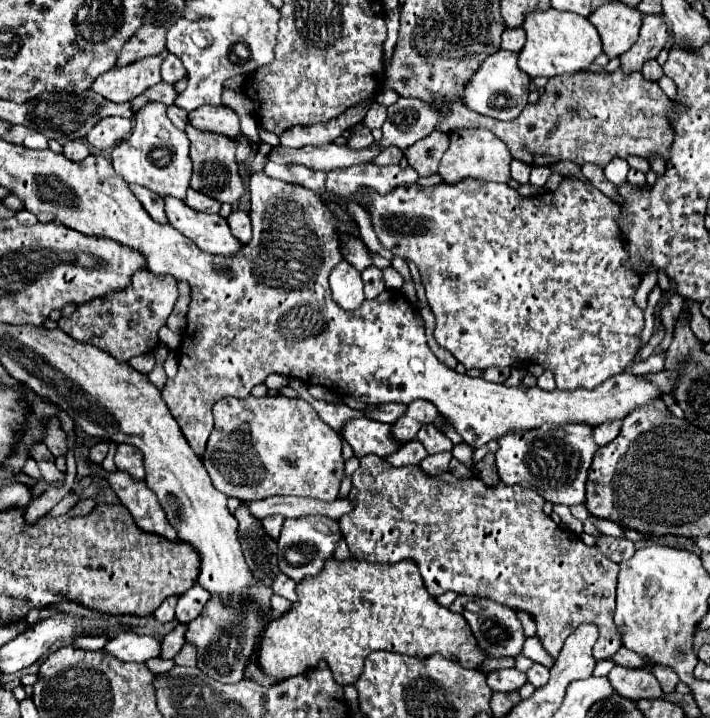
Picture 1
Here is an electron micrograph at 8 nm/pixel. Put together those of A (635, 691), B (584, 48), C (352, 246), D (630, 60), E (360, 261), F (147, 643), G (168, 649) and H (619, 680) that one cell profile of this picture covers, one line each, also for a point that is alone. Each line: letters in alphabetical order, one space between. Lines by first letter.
A H
B
C E
D
F
G

